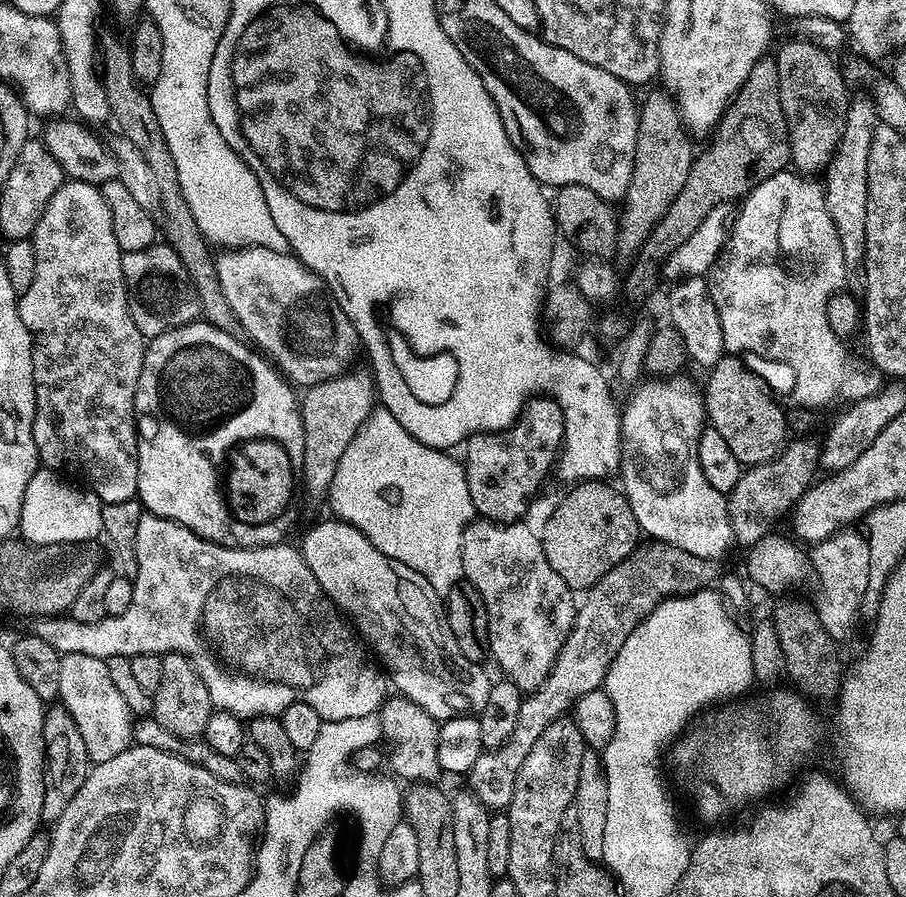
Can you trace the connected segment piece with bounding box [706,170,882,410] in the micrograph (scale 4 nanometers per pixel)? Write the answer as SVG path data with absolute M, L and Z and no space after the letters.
M785 170L774 174L774 178L766 178L766 182L756 184L751 192L744 197L739 205L740 213L736 216L736 221L731 221L730 231L727 233L724 248L720 252L720 257L713 264L711 272L707 273L708 289L714 298L714 306L718 310L718 322L722 322L722 338L724 339L724 350L728 354L745 354L749 352L752 356L761 356L764 360L777 360L780 364L785 364L792 371L792 401L798 408L810 408L821 410L827 404L844 404L840 406L851 406L858 400L865 400L875 395L882 388L882 376L872 367L867 359L859 360L856 356L848 353L849 345L845 341L839 340L830 330L830 318L826 318L826 306L830 298L836 292L845 287L844 279L850 272L850 266L845 262L842 254L842 242L838 242L838 230L834 226L834 218L830 218L830 210L826 210L826 198L824 197L824 185L819 179L811 180L811 175L799 170Z

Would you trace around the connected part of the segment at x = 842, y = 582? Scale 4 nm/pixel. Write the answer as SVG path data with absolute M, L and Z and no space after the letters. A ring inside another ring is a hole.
M841 530L829 540L822 540L811 549L810 559L815 579L820 579L824 597L818 603L820 621L826 626L826 634L837 642L848 640L856 632L860 607L865 607L870 578L870 548L868 541L856 530Z

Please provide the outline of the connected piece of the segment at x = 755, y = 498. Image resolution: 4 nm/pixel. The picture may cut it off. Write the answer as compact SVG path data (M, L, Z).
M812 438L793 439L769 464L749 467L741 475L734 490L727 493L728 513L737 521L752 520L755 516L761 516L764 520L772 520L779 512L791 509L802 498L804 491L811 488L817 479L820 444L814 441L815 439Z

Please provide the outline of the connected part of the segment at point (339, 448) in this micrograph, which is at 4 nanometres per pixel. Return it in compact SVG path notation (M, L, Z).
M360 368L351 370L345 370L338 376L331 376L329 380L323 380L317 384L311 385L307 389L308 392L305 396L302 396L300 400L300 417L302 418L302 430L304 431L304 463L302 465L302 471L304 471L304 480L302 476L302 484L305 484L314 495L323 497L328 491L328 487L334 482L334 474L338 470L338 462L342 462L342 454L346 454L346 446L350 446L350 442L354 442L354 438L358 434L358 430L363 424L368 421L368 416L372 413L372 409L377 407L378 404L378 393L376 391L376 382L371 371L365 370L364 372Z

